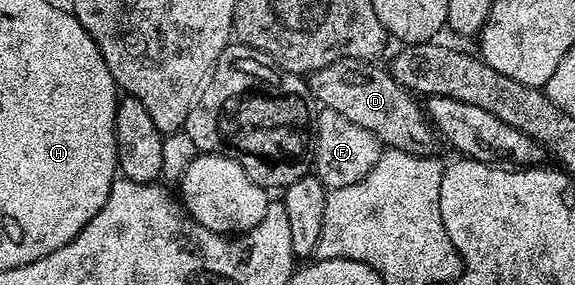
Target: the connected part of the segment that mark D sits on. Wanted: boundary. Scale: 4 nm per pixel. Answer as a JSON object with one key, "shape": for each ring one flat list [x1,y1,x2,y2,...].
{"shape":[[340,59,308,76,309,91,321,107,330,107,335,113,363,125,386,148,406,151,412,155,434,154,433,146,439,143,426,108,393,80,392,74,373,61]]}

